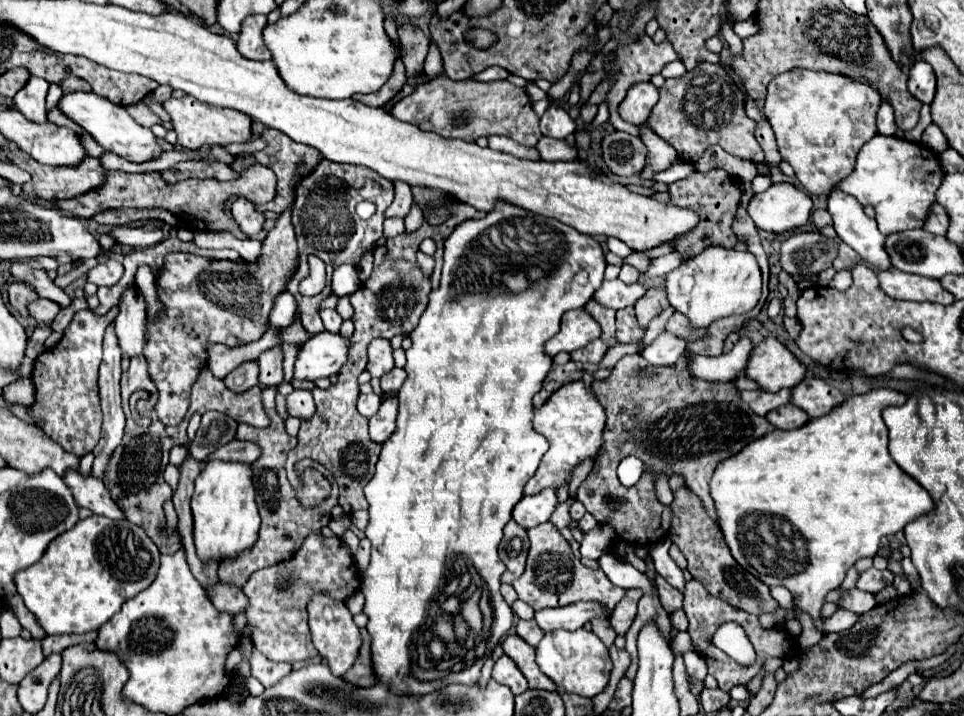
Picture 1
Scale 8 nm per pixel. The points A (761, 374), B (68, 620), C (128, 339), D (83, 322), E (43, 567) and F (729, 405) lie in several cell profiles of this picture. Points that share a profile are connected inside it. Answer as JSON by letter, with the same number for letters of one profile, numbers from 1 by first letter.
{"A":1,"B":2,"C":3,"D":4,"E":2,"F":5}

